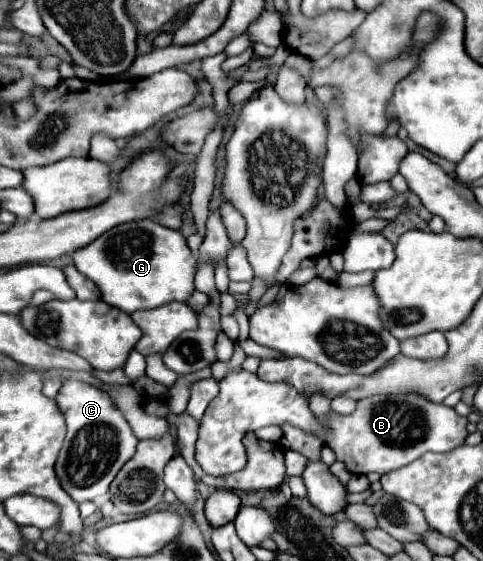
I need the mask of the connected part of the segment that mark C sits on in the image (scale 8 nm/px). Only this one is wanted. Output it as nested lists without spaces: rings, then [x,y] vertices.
[[[65,380],[55,400],[67,422],[67,436],[55,464],[57,478],[75,502],[97,500],[109,492],[109,484],[135,454],[139,440],[133,436],[131,426],[113,398],[103,390],[85,382]]]

